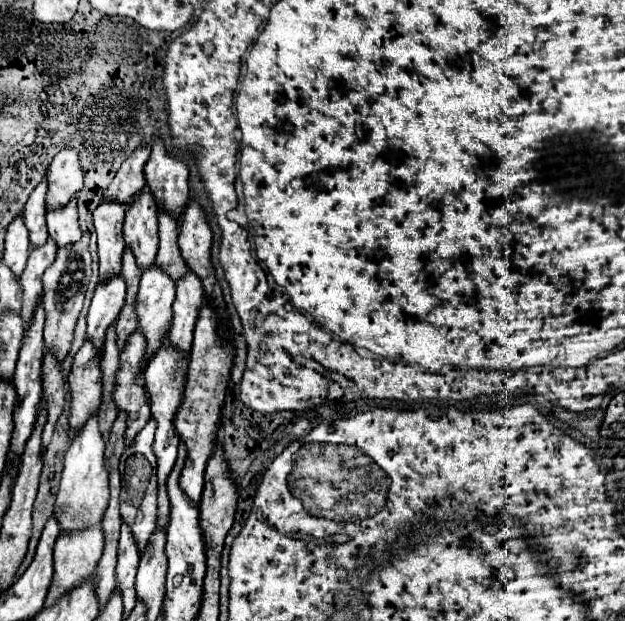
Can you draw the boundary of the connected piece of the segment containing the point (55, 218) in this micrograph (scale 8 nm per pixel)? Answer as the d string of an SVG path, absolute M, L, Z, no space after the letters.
M76 197L66 207L56 209L56 211L48 211L46 223L48 223L48 233L56 241L58 249L80 241L82 233L80 233L80 227L78 227Z

